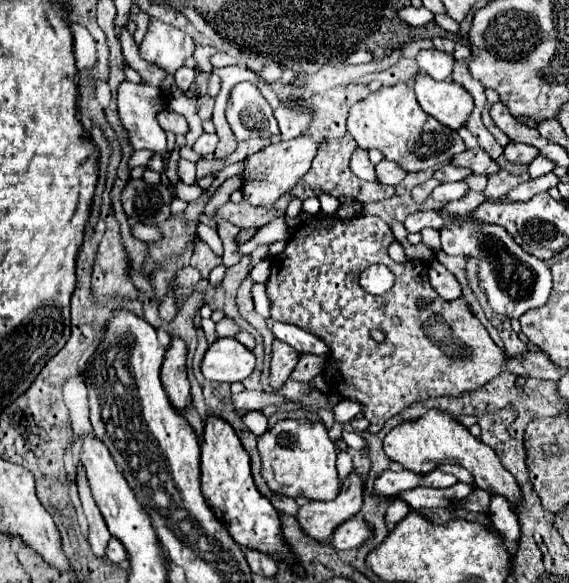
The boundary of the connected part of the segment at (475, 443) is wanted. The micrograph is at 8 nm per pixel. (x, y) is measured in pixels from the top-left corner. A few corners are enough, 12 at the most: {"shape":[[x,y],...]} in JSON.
{"shape":[[429,410],[383,440],[389,460],[425,474],[445,460],[479,488],[521,498],[495,450]]}

